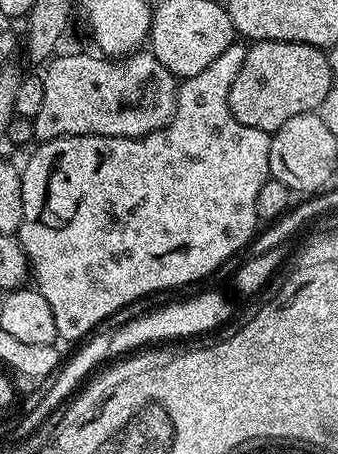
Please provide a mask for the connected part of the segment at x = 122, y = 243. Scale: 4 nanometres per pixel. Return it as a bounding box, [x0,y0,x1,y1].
[17,41,271,341]

